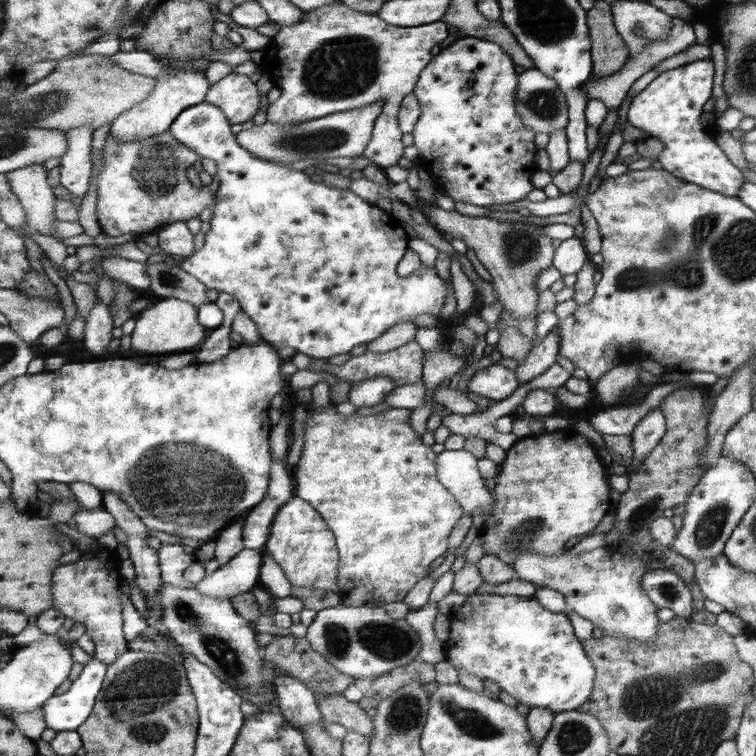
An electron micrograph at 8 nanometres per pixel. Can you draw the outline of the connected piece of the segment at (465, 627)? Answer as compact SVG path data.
M474 592L450 615L450 620L450 637L445 642L444 652L458 672L468 671L482 680L494 681L518 702L527 704L530 708L553 710L555 716L564 711L578 710L591 696L591 690L595 686L595 665L574 636L568 615L546 610L534 597Z

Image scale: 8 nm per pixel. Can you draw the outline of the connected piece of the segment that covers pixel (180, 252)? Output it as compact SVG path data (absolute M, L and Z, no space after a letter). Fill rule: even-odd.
M173 222L163 229L157 230L159 248L167 254L189 257L196 250L194 235L190 233L185 222Z

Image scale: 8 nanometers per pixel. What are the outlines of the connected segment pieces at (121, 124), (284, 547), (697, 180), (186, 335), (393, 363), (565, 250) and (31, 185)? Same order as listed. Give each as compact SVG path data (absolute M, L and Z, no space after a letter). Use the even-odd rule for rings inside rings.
M189 69L170 70L168 77L160 78L156 82L156 88L144 103L135 106L134 109L123 112L119 118L110 125L109 134L122 142L138 142L143 138L158 136L169 131L171 124L180 114L188 108L196 107L204 103L210 91L206 71Z
M292 497L282 505L274 518L265 552L282 568L288 582L294 587L338 593L339 550L335 534L328 528L322 514L309 507L300 497Z
M710 58L685 66L674 66L673 70L662 72L633 99L627 121L648 132L648 137L659 138L665 144L665 149L658 156L659 168L690 184L712 189L712 192L723 193L724 196L738 197L742 172L728 162L726 154L714 142L712 128L706 128L707 124L702 124L699 118L702 106L712 94L712 76L714 62Z
M162 299L149 304L135 319L135 329L131 334L131 350L148 356L170 356L190 350L204 342L206 327L199 323L196 306L176 299Z
M412 340L399 348L389 352L374 352L366 350L362 355L351 356L349 360L342 365L333 365L327 360L323 366L323 372L334 374L337 382L350 382L353 385L356 382L362 382L369 378L376 378L377 376L387 376L391 378L396 387L404 386L406 384L416 384L423 378L423 354L424 350L417 341Z
M572 237L562 241L561 245L555 250L552 265L558 269L562 277L569 274L578 274L586 260L590 260L590 254L583 247L583 242L579 237Z
M34 164L6 175L11 191L18 197L26 215L29 230L54 236L57 218L57 198L53 188L46 181L48 172L44 164Z

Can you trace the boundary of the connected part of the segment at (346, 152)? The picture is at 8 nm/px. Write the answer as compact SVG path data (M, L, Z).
M374 103L368 107L343 113L328 115L316 120L295 125L279 125L266 121L263 125L253 125L236 135L240 147L249 150L260 160L292 165L300 160L326 161L329 158L362 156L374 131L376 117L381 113L384 103Z

